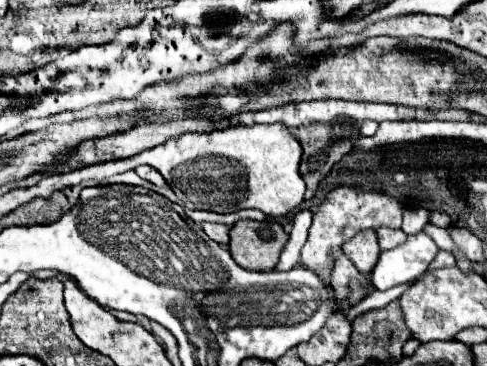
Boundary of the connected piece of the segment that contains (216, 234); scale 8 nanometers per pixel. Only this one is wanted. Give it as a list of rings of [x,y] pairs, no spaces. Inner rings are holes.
[[[202,222],[202,230],[220,246],[228,246],[228,232],[230,228],[226,224],[212,224],[212,222]]]

